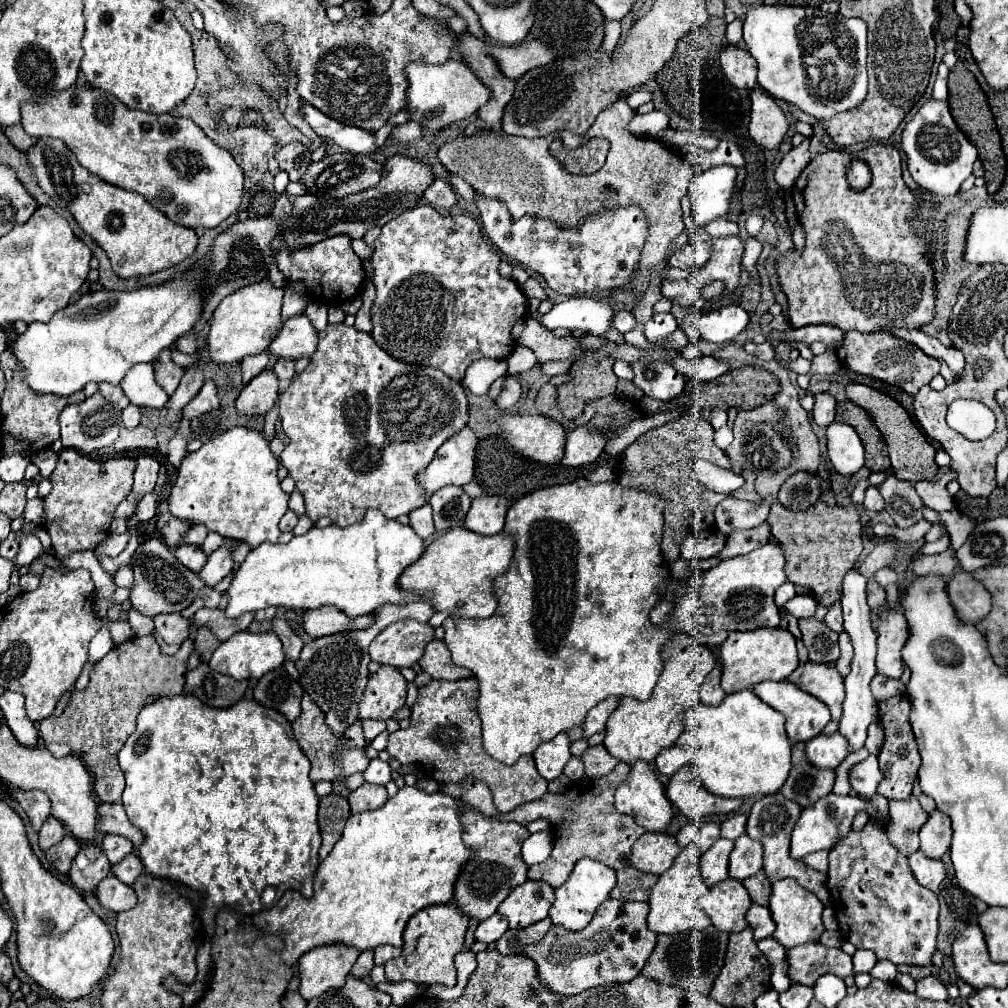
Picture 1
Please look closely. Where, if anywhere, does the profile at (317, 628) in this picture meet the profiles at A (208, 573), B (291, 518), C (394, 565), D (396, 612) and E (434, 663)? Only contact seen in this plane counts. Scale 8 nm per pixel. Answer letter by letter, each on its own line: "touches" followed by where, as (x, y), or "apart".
A: apart
B: apart
C: touches (338, 609)
D: touches (345, 631)
E: apart

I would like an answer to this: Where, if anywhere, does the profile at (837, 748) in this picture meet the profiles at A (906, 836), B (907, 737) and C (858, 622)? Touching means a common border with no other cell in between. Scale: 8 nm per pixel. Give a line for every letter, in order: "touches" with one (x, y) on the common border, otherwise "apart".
A: apart
B: apart
C: touches (845, 740)

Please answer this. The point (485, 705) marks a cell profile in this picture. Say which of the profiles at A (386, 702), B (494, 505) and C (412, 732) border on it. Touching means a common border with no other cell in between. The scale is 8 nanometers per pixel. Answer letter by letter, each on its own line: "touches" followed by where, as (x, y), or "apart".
A: apart
B: touches (505, 517)
C: touches (481, 732)

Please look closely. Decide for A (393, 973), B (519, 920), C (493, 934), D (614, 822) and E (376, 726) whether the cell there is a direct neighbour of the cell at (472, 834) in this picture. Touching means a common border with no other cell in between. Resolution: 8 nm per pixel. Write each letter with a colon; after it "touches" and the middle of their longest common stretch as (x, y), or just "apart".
A: touches (459, 911)
B: touches (509, 893)
C: touches (490, 916)
D: touches (490, 814)
E: apart

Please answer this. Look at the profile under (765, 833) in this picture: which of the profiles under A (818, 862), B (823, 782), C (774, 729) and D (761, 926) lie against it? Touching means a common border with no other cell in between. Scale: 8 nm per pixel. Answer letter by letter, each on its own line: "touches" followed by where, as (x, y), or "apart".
A: touches (813, 868)
B: touches (790, 799)
C: touches (767, 794)
D: apart

